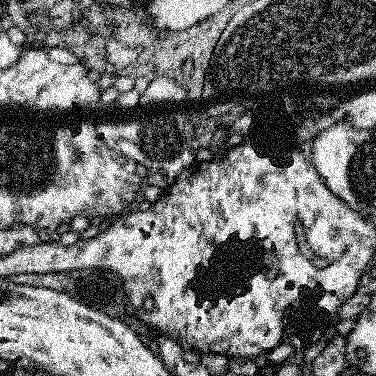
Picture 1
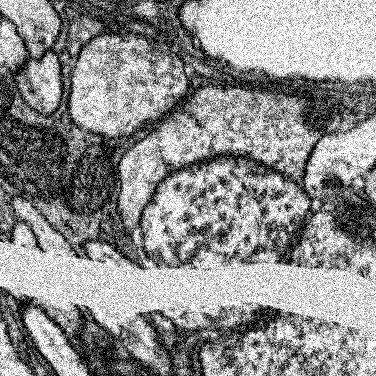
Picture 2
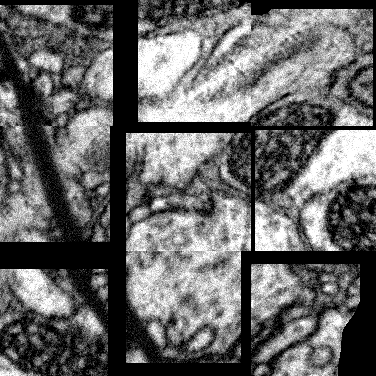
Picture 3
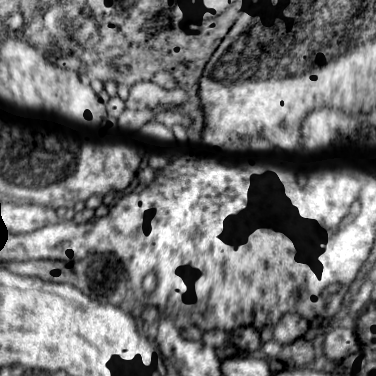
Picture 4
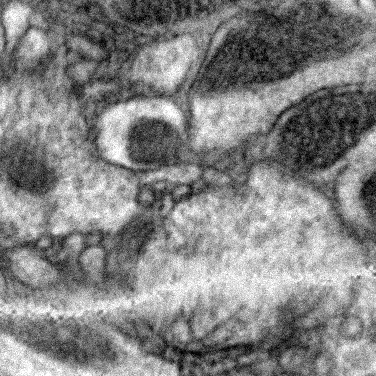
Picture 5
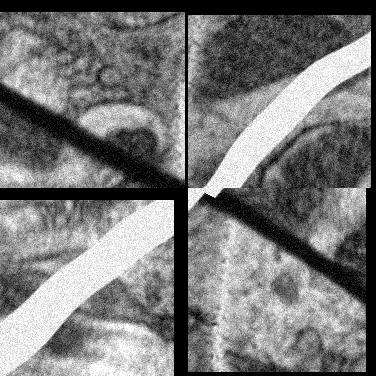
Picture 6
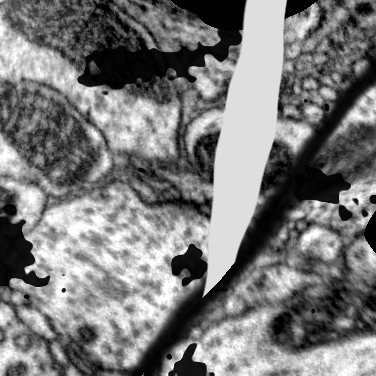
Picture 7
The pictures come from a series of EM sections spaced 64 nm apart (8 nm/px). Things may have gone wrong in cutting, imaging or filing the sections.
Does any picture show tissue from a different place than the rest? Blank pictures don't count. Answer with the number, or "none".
2

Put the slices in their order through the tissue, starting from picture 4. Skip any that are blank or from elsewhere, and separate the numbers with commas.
4, 1, 6, 7, 5, 3

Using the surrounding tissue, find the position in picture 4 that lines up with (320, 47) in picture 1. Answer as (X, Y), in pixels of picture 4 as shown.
(311, 38)

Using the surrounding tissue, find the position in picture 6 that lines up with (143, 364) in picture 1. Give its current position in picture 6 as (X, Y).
(155, 351)

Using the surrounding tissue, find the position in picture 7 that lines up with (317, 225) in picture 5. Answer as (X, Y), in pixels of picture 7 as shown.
(66, 241)

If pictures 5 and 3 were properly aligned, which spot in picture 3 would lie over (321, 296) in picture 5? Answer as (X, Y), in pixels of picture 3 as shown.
(285, 331)

